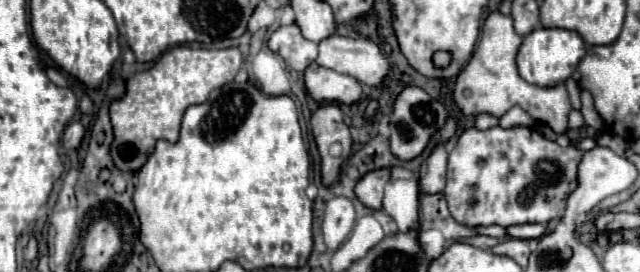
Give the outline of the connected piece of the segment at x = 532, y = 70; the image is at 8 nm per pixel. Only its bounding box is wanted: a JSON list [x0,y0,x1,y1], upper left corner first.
[516,29,584,85]

